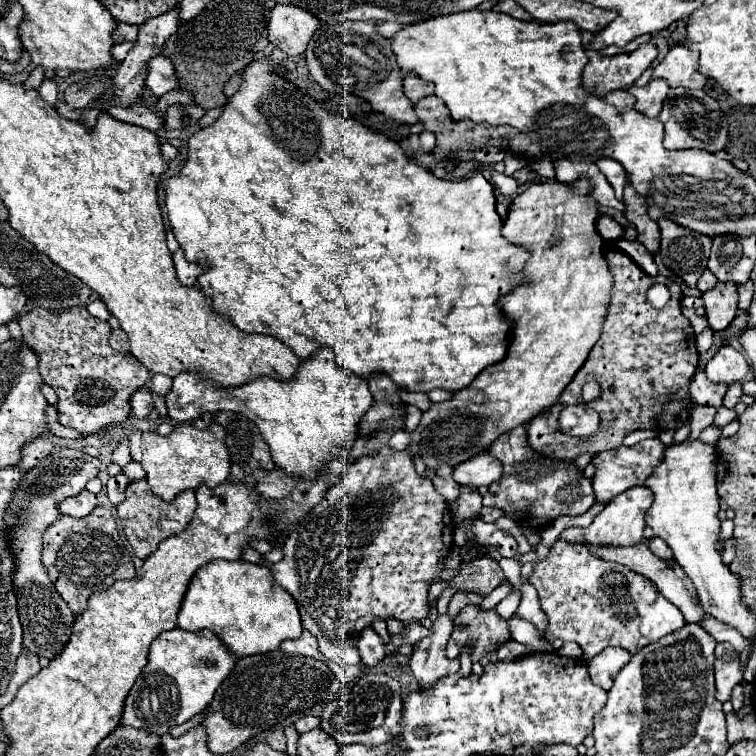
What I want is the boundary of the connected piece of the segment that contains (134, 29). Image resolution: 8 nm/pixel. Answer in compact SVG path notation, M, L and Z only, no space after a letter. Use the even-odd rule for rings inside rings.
M119 24L115 30L115 42L127 42L127 40L135 40L139 34L139 26L135 24Z

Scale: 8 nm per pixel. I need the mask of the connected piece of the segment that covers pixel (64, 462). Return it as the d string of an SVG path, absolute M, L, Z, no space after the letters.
M65 448L55 452L43 460L43 464L35 466L23 478L19 492L15 492L15 500L7 510L7 526L11 528L11 550L17 558L15 570L15 592L17 592L17 610L19 620L23 626L23 646L37 656L55 658L71 636L73 626L73 612L63 604L61 596L51 588L51 580L47 580L47 572L43 572L41 564L41 546L43 546L43 532L47 526L59 518L59 502L79 494L85 484L95 478L101 470L101 462L81 450Z

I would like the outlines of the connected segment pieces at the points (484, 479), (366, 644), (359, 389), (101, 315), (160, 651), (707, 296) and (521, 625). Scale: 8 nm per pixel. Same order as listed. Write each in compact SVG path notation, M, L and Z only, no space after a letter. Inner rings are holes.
M491 454L473 456L453 468L453 480L461 486L489 486L493 480L499 480L503 466Z
M365 628L357 640L361 660L367 668L377 666L385 658L385 646L373 628Z
M321 348L315 356L301 362L293 382L279 382L265 376L241 388L215 388L207 386L197 372L195 378L189 374L191 372L175 376L173 388L165 398L171 420L183 424L207 412L243 414L257 424L275 466L289 476L305 480L317 480L325 472L329 460L351 454L361 416L373 406L373 394L369 392L367 380L339 368L329 348Z
M95 300L95 302L87 304L87 310L89 310L91 316L95 316L95 318L99 318L99 320L107 320L107 318L111 316L111 314L107 312L107 308L105 308L105 304L103 304L101 300Z
M175 628L163 632L151 644L149 664L143 668L131 694L127 696L121 724L143 728L159 736L167 734L171 726L185 724L207 708L215 690L229 676L235 662L237 656L233 656L211 630L201 630L195 634Z
M717 282L713 290L703 294L709 326L717 332L731 324L737 314L737 284Z
M513 616L509 620L509 630L511 630L511 638L521 642L521 644L527 644L527 646L537 646L537 648L543 648L547 644L547 640L543 638L543 634L537 632L537 628L533 628L531 622L519 618L519 616Z

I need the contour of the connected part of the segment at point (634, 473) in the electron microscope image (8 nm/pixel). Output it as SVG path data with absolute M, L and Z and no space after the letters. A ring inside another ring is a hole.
M651 438L651 440L643 440L635 446L619 446L607 452L601 452L595 456L593 464L595 464L595 476L593 476L593 488L595 488L595 496L601 502L609 502L613 500L613 496L625 492L627 488L635 486L635 484L645 484L647 476L653 472L653 468L661 462L665 452L665 446L659 438Z

